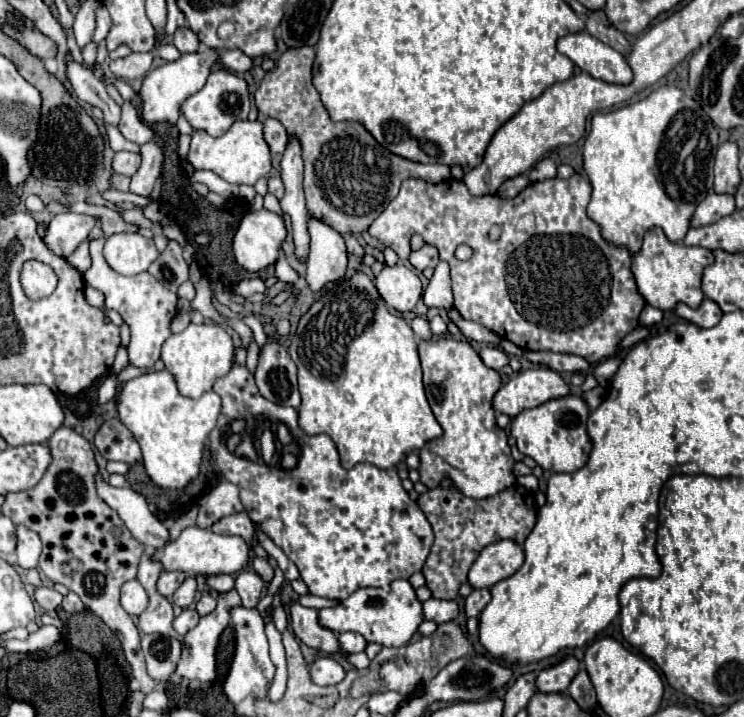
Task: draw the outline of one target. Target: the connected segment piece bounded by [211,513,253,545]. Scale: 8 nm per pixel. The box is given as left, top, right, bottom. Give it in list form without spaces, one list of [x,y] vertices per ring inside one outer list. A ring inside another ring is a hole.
[[[233,513],[231,517],[223,517],[211,527],[211,531],[219,535],[239,535],[247,541],[247,545],[253,541],[253,523],[247,513]]]

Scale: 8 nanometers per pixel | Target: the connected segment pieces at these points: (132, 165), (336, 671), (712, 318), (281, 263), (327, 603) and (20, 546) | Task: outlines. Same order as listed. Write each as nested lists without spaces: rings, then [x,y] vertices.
[[[121,151],[121,153],[115,153],[113,157],[113,171],[125,177],[131,177],[139,169],[139,165],[141,165],[141,155],[137,153]]]
[[[319,657],[311,663],[309,675],[311,675],[311,681],[317,685],[337,685],[345,677],[345,671],[335,659]]]
[[[703,299],[703,303],[697,309],[691,309],[685,303],[677,303],[677,307],[673,311],[677,317],[691,321],[699,327],[715,327],[719,323],[719,319],[723,317],[721,309],[711,299]]]
[[[279,249],[279,259],[275,261],[275,275],[277,275],[277,279],[281,279],[283,283],[291,283],[291,281],[299,281],[299,275],[291,269],[291,265],[287,263],[287,259],[285,259],[285,253],[283,253],[283,249]]]
[[[301,595],[299,597],[299,603],[303,607],[311,607],[311,609],[323,609],[323,607],[331,607],[331,605],[337,605],[339,601],[331,601],[331,599],[325,599],[325,597],[317,597],[317,595]]]
[[[23,525],[17,527],[17,563],[23,569],[37,569],[39,555],[41,555],[41,541],[37,533],[31,533],[29,529],[23,529]]]

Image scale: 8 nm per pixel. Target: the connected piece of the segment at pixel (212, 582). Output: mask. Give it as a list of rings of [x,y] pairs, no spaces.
[[[215,575],[215,577],[209,577],[207,583],[209,583],[211,589],[217,589],[219,593],[223,593],[227,589],[233,589],[233,585],[235,585],[231,575]]]

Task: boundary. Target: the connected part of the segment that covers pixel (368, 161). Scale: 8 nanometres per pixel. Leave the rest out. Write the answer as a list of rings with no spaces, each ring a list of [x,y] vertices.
[[[313,47],[283,51],[275,61],[275,67],[265,73],[255,91],[259,115],[279,119],[287,129],[287,135],[301,143],[301,157],[305,163],[303,189],[311,217],[331,225],[341,235],[363,233],[393,201],[393,197],[399,193],[399,185],[405,179],[413,177],[429,183],[449,181],[451,173],[447,165],[423,165],[407,161],[383,149],[363,125],[355,121],[331,121],[319,93],[311,83],[313,61]]]

